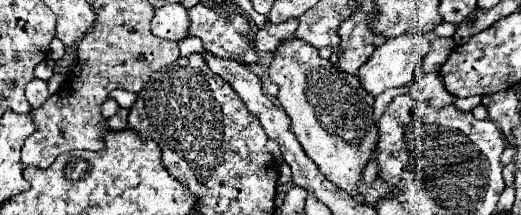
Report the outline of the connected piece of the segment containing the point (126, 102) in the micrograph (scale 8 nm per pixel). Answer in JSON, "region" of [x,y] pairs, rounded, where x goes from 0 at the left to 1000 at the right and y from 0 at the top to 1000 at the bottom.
{"region":[[[223,414],[223,423],[215,423],[215,433],[211,433],[211,451],[215,451],[215,460],[223,460],[223,479],[226,479],[230,498],[250,507],[250,498],[261,479],[265,433],[253,433],[253,423],[230,423],[230,414]]]}

